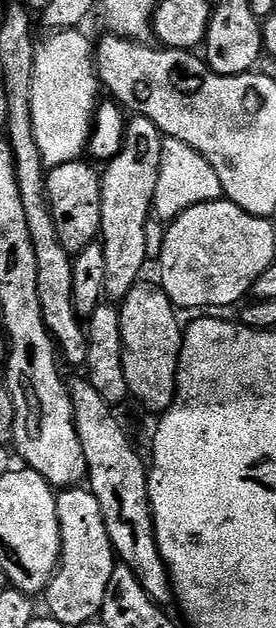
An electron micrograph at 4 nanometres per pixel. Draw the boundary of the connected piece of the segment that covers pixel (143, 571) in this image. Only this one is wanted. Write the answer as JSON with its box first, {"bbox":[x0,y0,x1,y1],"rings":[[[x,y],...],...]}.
{"bbox":[69,378,173,606],"rings":[[[85,378],[70,381],[69,391],[71,393],[71,405],[73,406],[73,414],[75,415],[75,429],[77,430],[77,438],[81,442],[81,450],[85,454],[85,462],[87,463],[86,483],[89,485],[91,492],[97,498],[97,502],[101,506],[101,514],[105,518],[105,530],[109,530],[109,538],[112,546],[115,547],[116,557],[124,564],[129,566],[129,570],[133,570],[133,574],[137,574],[137,582],[141,582],[141,590],[145,590],[145,594],[149,594],[151,601],[160,606],[170,605],[173,600],[173,589],[171,586],[171,577],[167,574],[167,563],[161,558],[161,550],[157,546],[157,538],[155,537],[155,519],[151,517],[151,499],[149,498],[149,486],[147,485],[148,465],[143,464],[141,457],[135,453],[135,448],[131,445],[131,440],[127,437],[127,432],[123,429],[123,424],[119,420],[115,420],[112,405],[105,402],[105,398],[101,398],[101,394],[97,394],[97,390],[93,390],[93,386]]]}

